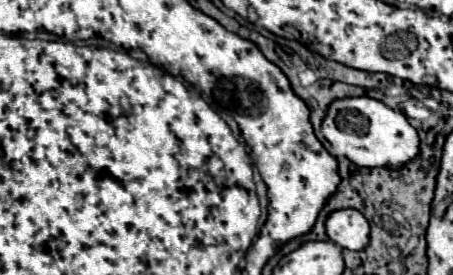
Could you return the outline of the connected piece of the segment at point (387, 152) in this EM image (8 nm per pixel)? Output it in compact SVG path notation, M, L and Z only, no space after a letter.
M372 97L338 99L328 107L322 133L338 155L348 157L358 167L402 169L420 155L420 137L402 111L390 109Z

